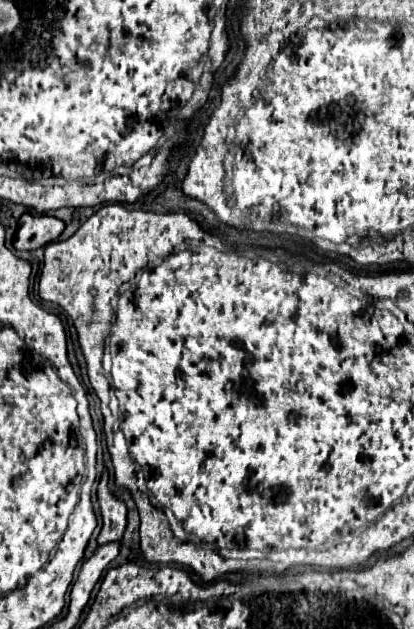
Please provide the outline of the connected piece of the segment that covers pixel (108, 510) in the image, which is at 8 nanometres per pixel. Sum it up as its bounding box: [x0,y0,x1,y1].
[97,470,127,544]

